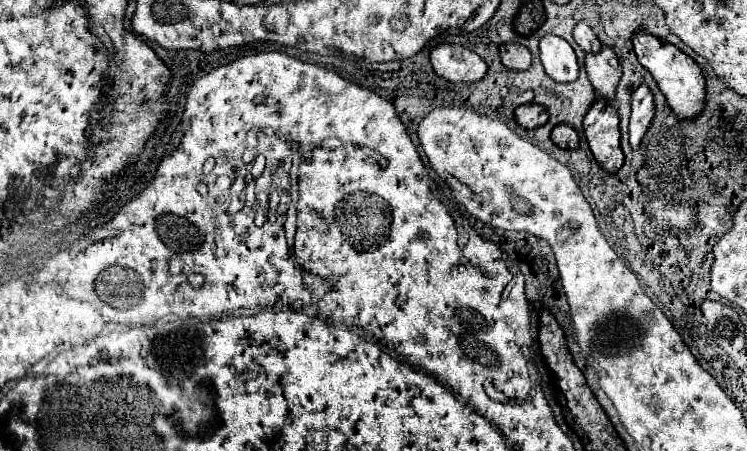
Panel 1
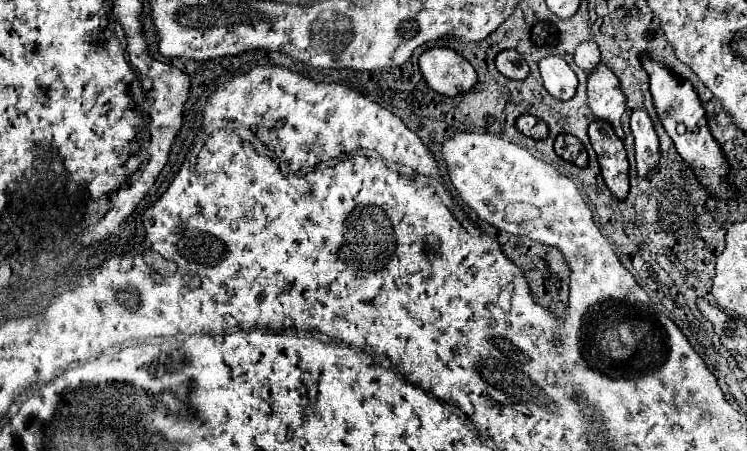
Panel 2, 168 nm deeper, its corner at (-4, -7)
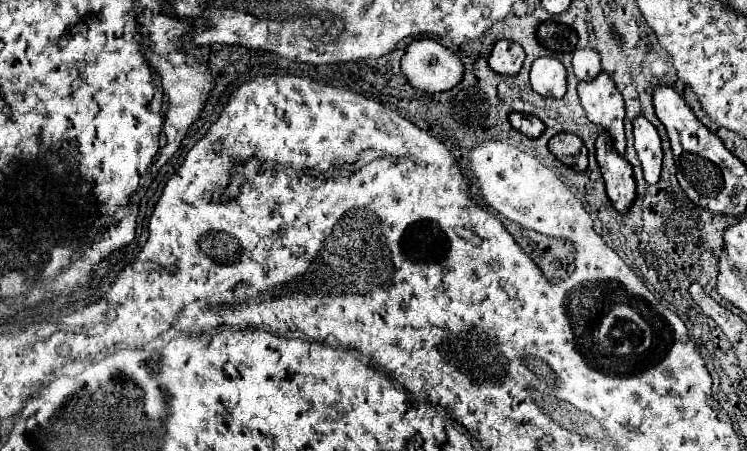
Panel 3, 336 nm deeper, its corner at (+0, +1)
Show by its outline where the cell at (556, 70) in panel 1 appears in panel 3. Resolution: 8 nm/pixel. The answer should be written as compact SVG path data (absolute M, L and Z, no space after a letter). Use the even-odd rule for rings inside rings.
M537 58L531 68L531 88L541 96L563 98L567 86L565 66L555 58Z

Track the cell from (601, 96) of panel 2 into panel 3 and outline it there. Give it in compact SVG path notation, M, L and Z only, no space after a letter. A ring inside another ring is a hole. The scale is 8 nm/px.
M601 72L591 82L579 82L579 98L587 118L607 130L613 138L615 150L625 156L625 102L621 92L615 88L615 82L605 72Z

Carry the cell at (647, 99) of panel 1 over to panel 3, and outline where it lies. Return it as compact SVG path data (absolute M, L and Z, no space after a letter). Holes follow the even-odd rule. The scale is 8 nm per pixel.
M639 116L633 122L633 134L635 134L635 150L639 154L643 174L647 184L657 184L661 176L661 162L663 162L663 150L657 130L649 120Z

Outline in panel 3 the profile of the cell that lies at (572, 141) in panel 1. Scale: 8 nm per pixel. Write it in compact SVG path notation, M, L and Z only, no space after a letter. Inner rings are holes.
M569 132L557 134L549 142L549 150L555 154L557 160L561 160L571 170L585 172L585 168L587 168L587 148L575 134L569 134Z

